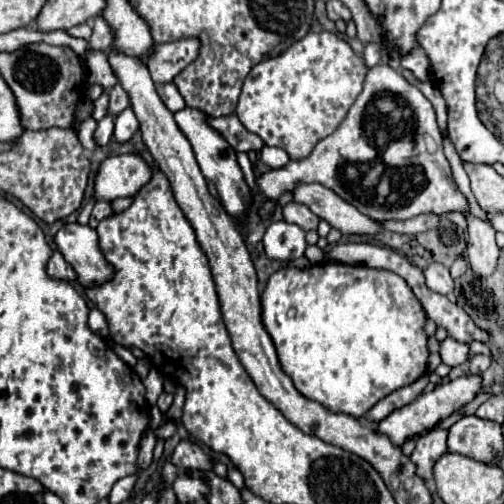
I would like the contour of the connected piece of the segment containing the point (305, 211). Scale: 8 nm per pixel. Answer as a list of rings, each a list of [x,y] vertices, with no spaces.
[[[289,202],[283,208],[283,216],[285,216],[287,222],[301,226],[305,232],[317,230],[317,226],[321,222],[321,218],[319,216],[313,216],[313,212],[309,212],[309,208],[305,204],[297,204],[297,202]]]

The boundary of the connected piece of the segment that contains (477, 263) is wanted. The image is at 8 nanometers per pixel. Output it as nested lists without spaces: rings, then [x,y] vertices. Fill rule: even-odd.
[[[465,214],[469,232],[469,262],[479,276],[489,276],[497,264],[499,246],[495,242],[495,230],[487,220],[473,214]]]

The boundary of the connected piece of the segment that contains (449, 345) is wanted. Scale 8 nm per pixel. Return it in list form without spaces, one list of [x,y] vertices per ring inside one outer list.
[[[447,336],[441,342],[441,358],[443,358],[443,362],[447,366],[459,366],[459,364],[463,364],[467,360],[467,352],[469,352],[469,346],[453,340],[451,336]]]

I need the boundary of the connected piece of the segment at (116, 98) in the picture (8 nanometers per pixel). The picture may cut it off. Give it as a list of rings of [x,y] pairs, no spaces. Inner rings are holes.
[[[115,84],[113,90],[111,90],[111,94],[109,94],[109,110],[107,110],[107,114],[115,118],[127,106],[129,106],[129,96],[125,94],[125,90],[119,84]]]

